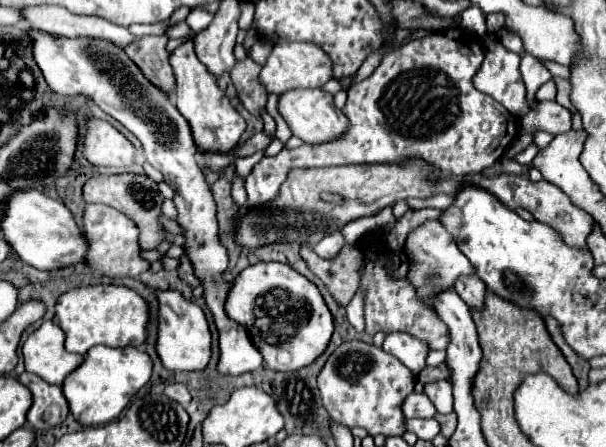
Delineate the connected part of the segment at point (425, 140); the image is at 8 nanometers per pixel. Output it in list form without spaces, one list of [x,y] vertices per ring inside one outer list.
[[[459,28],[435,32],[427,38],[411,40],[401,50],[389,52],[375,72],[363,82],[353,84],[347,90],[345,114],[349,118],[349,130],[343,138],[321,146],[303,144],[295,150],[283,148],[275,156],[261,158],[245,180],[249,206],[263,206],[271,202],[289,168],[323,168],[323,166],[345,166],[345,164],[399,164],[407,158],[419,158],[439,170],[439,178],[445,176],[467,176],[479,174],[483,168],[493,166],[513,142],[517,134],[517,120],[491,96],[475,90],[473,76],[483,62],[481,42],[475,36],[467,36]]]

